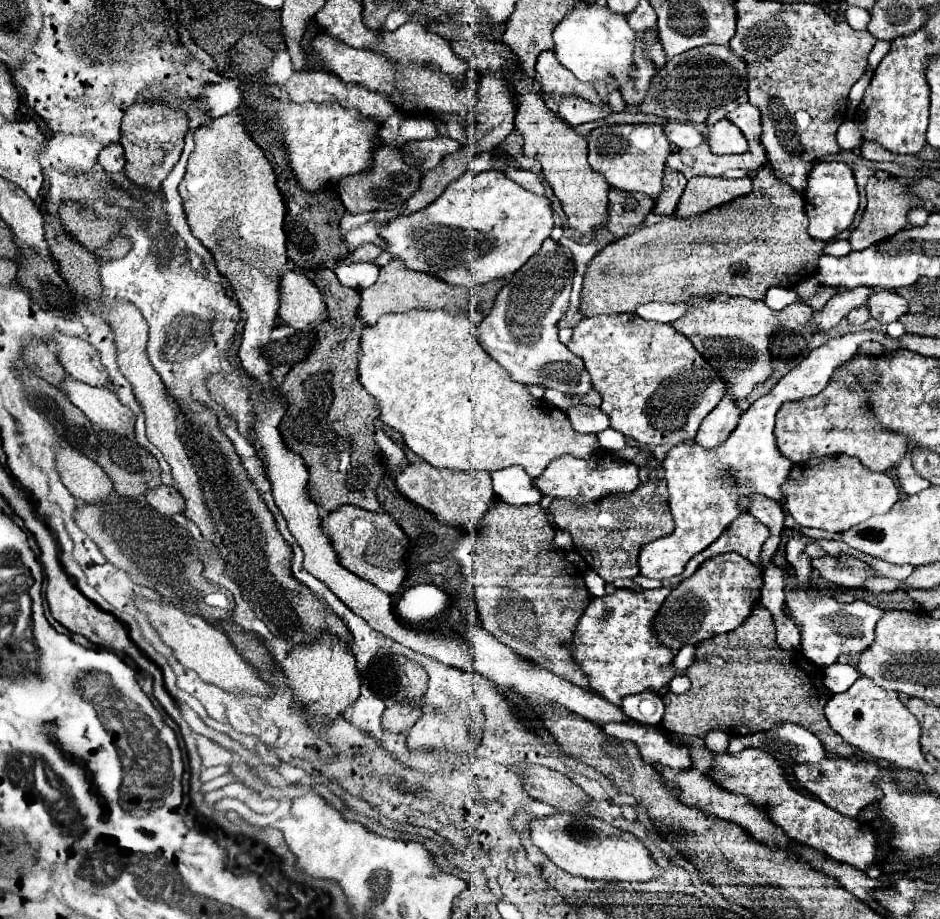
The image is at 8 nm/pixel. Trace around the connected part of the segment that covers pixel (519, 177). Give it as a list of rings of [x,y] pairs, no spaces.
[[[508,166],[504,172],[506,172],[508,178],[512,178],[512,180],[518,182],[520,186],[528,188],[530,192],[534,192],[534,194],[544,194],[544,186],[542,186],[540,178],[538,178],[534,172],[522,170],[522,168],[514,168],[514,166]]]

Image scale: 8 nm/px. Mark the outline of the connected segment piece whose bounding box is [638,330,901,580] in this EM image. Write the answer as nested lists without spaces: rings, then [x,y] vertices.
[[[862,330],[856,334],[832,338],[824,346],[814,348],[794,370],[780,378],[780,382],[766,396],[758,398],[740,416],[736,430],[722,446],[718,446],[716,450],[704,450],[698,442],[684,442],[670,448],[662,466],[668,482],[670,510],[676,530],[670,536],[658,538],[656,542],[644,546],[638,560],[642,576],[658,580],[670,580],[674,576],[680,576],[692,556],[708,548],[734,518],[748,512],[748,500],[752,492],[762,492],[768,498],[782,500],[780,486],[786,482],[792,462],[780,454],[774,442],[774,418],[778,408],[786,400],[810,398],[824,390],[832,370],[844,360],[852,358],[862,342],[878,342],[886,352],[901,348],[898,340],[882,330]]]

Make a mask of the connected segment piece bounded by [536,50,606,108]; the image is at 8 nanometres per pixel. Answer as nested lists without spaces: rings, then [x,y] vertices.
[[[546,50],[538,56],[536,62],[536,76],[538,78],[538,92],[542,96],[558,96],[558,98],[566,98],[566,96],[578,96],[584,98],[600,108],[604,108],[606,104],[602,102],[602,98],[596,94],[596,88],[590,82],[580,82],[574,74],[570,74],[568,68],[564,68],[558,58],[554,56],[554,52]]]

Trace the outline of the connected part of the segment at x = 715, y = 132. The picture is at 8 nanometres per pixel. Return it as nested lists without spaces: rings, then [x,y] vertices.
[[[720,120],[708,126],[706,140],[712,154],[742,154],[748,150],[746,138],[742,138],[740,130],[730,120]]]

